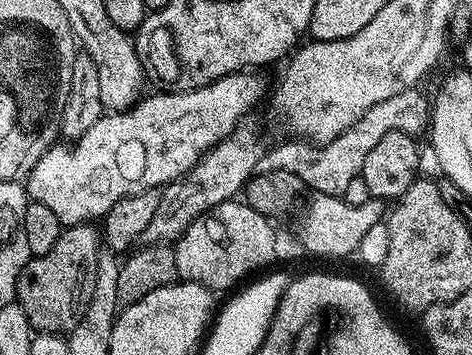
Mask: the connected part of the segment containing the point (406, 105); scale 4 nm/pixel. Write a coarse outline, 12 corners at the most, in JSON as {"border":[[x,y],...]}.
{"border":[[419,88],[374,103],[321,145],[269,148],[256,173],[298,175],[312,193],[341,196],[392,129],[420,135],[430,101]]}

